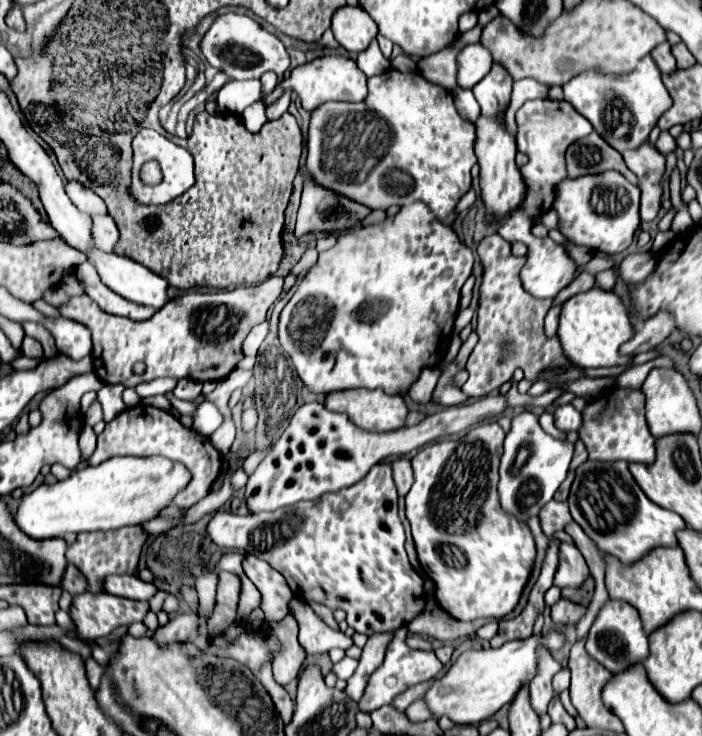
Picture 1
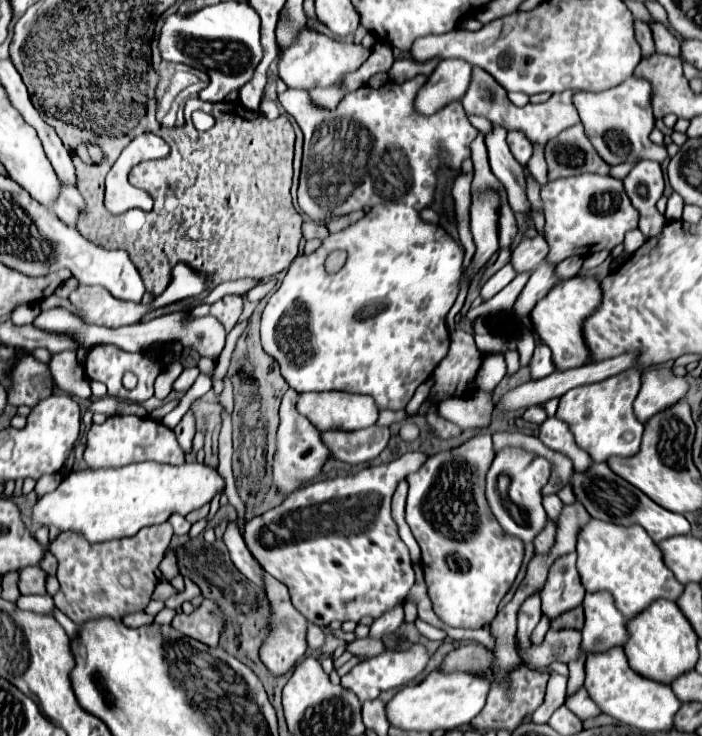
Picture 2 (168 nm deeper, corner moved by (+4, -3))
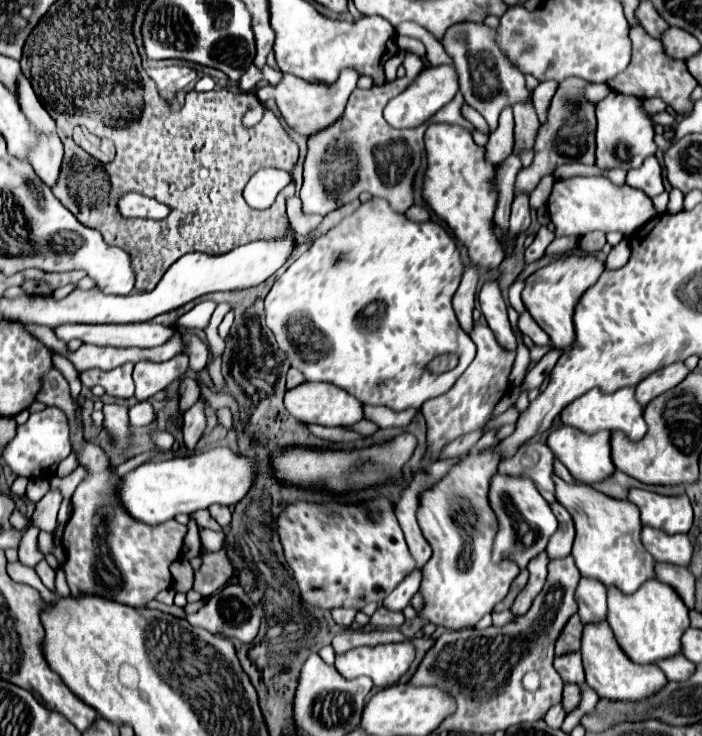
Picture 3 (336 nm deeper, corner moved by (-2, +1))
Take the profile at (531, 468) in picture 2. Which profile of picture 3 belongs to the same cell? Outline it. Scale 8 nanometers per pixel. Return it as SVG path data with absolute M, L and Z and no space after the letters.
M494 474L490 480L490 506L500 522L494 558L502 558L502 554L508 552L520 568L526 568L526 564L548 546L550 536L558 530L556 516L552 514L548 502L536 490L536 484L530 478Z

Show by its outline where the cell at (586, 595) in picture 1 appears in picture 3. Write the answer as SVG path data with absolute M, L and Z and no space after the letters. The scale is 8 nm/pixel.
M574 614L556 640L556 654L566 654L572 650L578 650L580 642L582 642L582 628L584 626L580 622L580 616Z

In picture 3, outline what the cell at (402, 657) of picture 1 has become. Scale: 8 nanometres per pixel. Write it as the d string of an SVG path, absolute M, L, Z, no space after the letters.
M410 642L382 644L382 646L360 646L342 656L336 656L336 670L346 680L368 676L374 686L386 688L396 684L410 668L416 658L416 650Z

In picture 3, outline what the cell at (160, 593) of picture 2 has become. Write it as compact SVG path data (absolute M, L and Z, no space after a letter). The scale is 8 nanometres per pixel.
M216 552L210 556L204 556L202 566L194 574L194 586L192 590L200 592L202 596L214 594L228 578L232 576L232 566L224 552Z

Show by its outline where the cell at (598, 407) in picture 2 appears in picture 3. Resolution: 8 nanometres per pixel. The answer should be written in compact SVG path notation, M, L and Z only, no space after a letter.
M624 386L618 388L616 392L602 392L598 388L592 388L590 392L582 394L574 402L570 402L562 414L560 414L562 424L578 428L584 434L594 434L598 430L608 430L608 432L624 432L628 440L638 442L646 434L646 422L642 418L642 406L634 398L634 386Z

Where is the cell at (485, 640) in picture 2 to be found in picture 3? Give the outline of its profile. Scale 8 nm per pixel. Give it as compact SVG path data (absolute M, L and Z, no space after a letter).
M568 652L554 658L554 668L558 674L574 684L584 682L584 668L582 668L582 654L580 652Z

